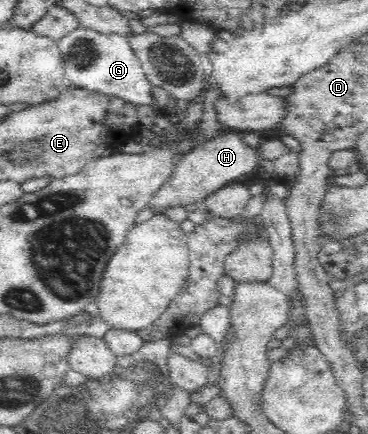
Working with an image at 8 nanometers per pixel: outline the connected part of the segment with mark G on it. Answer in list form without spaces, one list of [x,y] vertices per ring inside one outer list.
[[[78,28],[56,44],[63,58],[65,77],[72,83],[72,87],[118,97],[132,104],[152,105],[152,85],[127,36]]]

